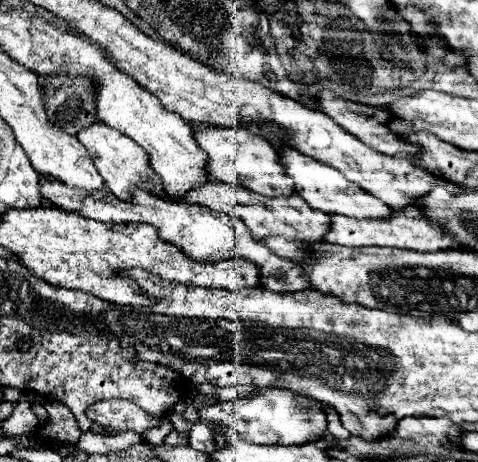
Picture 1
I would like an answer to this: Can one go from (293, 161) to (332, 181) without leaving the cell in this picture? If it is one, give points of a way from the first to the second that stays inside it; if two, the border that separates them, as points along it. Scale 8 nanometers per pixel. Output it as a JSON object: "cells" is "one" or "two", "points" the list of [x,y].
{"cells":"one","points":[[312,175]]}

